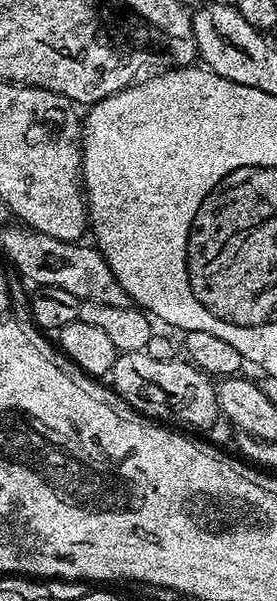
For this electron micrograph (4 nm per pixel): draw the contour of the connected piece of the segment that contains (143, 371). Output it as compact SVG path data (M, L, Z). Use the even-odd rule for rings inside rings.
M145 350L123 352L116 358L108 380L114 383L119 398L123 400L121 403L139 414L149 413L150 403L154 403L156 411L175 416L194 428L206 428L214 419L219 419L215 381L185 359L152 358L152 354Z

